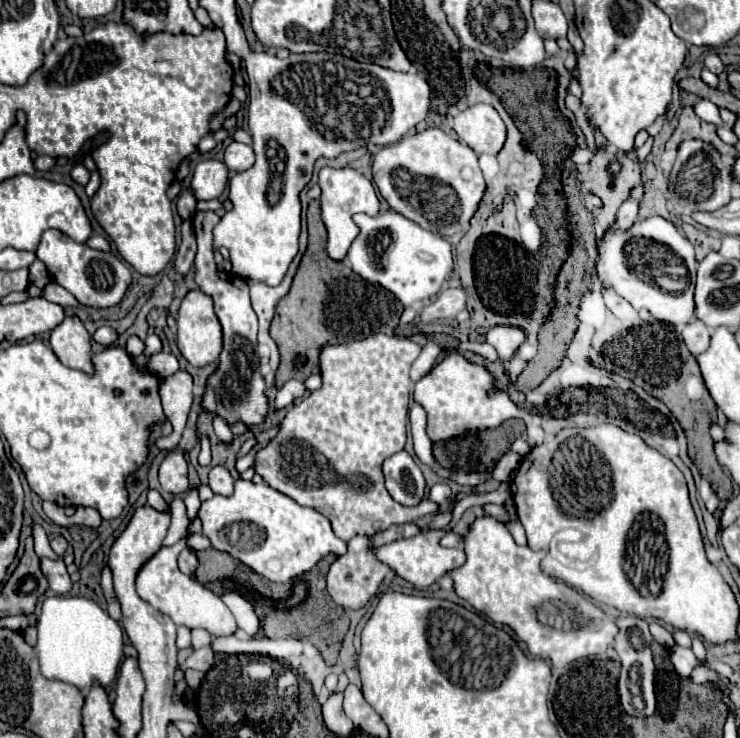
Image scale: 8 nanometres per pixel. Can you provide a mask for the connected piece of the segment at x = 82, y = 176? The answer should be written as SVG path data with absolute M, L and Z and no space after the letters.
M76 164L76 166L72 168L70 176L74 178L74 182L78 182L78 184L82 184L82 186L86 186L88 180L90 180L90 172L84 168L84 164Z

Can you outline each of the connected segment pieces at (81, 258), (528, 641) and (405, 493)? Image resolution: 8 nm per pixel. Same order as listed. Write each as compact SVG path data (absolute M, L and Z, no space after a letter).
M58 230L44 232L36 254L48 266L52 280L58 282L62 288L66 288L82 306L92 306L92 308L116 306L132 282L128 266L114 254L94 250L86 244L78 244L70 240L70 236Z
M490 516L478 518L472 524L470 532L464 536L464 552L466 552L466 564L448 574L454 578L456 594L466 602L470 602L478 612L488 616L494 624L504 624L512 628L516 638L526 644L530 656L550 660L554 668L560 668L560 666L568 666L578 658L602 654L614 642L614 636L618 634L616 618L606 614L592 602L584 600L582 594L578 594L574 588L546 576L540 570L542 556L530 550L528 546L518 546L502 522Z
M402 450L384 462L386 488L402 506L418 506L426 498L426 480L412 456Z

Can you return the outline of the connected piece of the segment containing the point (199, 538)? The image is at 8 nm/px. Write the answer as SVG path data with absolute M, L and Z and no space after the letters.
M198 532L198 533L193 534L188 539L187 546L195 551L200 551L200 550L205 550L207 548L210 548L211 542L207 537L205 537L202 534L202 532Z

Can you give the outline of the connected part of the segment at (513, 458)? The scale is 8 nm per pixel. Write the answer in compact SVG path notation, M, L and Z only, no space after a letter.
M510 450L508 454L504 454L504 456L500 458L498 466L496 466L494 472L492 472L492 478L498 480L498 482L510 482L510 480L516 476L516 472L518 472L520 462L522 462L522 456L518 456L518 454L514 454L514 452Z

